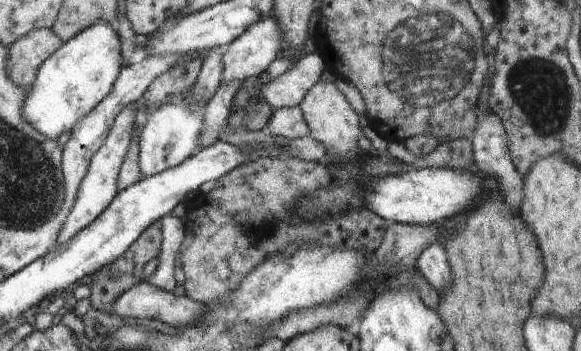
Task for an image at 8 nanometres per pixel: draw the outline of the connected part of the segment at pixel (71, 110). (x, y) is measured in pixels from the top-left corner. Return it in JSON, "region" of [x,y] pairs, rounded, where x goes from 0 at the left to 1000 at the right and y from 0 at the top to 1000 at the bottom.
{"region":[[[172,60],[138,88],[71,182],[40,302],[41,342],[69,382],[95,396],[124,370],[194,254],[210,205],[207,105],[196,68]]]}

